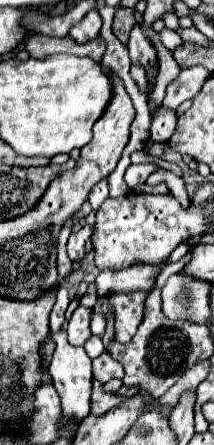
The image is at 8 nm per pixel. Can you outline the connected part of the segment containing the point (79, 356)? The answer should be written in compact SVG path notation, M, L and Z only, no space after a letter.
M59 331L59 333L51 333L53 341L55 341L55 353L53 359L49 363L49 375L53 379L53 385L61 397L61 419L59 419L59 427L67 427L67 425L79 425L87 415L89 415L89 405L91 405L91 387L93 387L93 379L91 379L91 359L85 353L83 347L73 347L67 341L67 333Z

